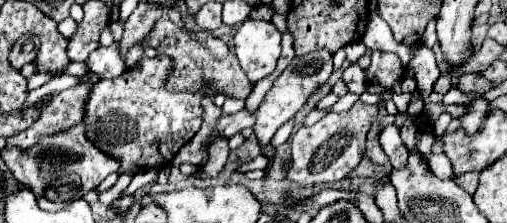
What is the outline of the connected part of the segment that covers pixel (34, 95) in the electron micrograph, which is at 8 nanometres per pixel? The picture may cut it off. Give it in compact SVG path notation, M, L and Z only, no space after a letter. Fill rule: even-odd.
M62 75L57 78L53 78L41 88L35 88L33 92L29 92L29 98L27 98L27 104L25 106L31 106L37 98L41 98L41 96L45 96L45 94L53 94L57 95L59 92L69 88L69 83L71 85L75 85L80 82L80 77L78 76L70 76Z

